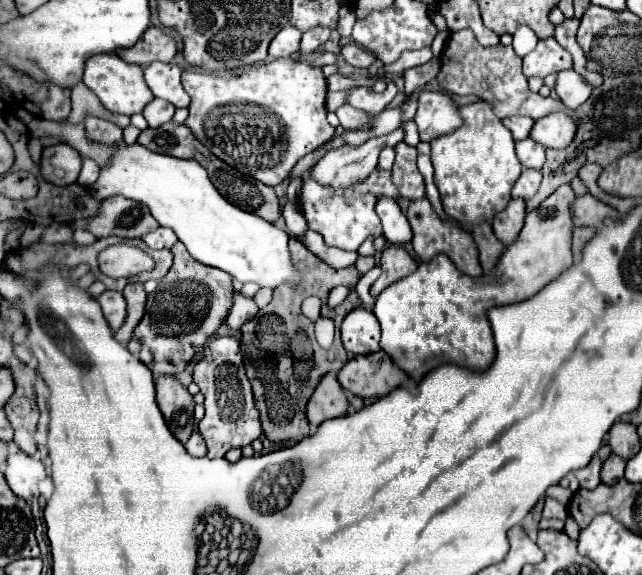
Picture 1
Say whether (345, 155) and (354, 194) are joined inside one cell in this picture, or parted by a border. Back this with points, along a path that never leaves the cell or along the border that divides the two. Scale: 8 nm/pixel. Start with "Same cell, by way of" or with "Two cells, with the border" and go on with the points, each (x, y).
Two cells, with the border (324, 185), (334, 188), (350, 186), (350, 184), (365, 180), (365, 177), (368, 177), (369, 173), (372, 173), (373, 169), (377, 168)

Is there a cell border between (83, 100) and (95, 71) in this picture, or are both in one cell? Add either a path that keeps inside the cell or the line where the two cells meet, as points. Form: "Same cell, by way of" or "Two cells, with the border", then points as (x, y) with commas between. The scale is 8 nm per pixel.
Two cells, with the border (82, 80), (93, 92), (93, 95), (100, 99), (106, 110), (130, 117)

